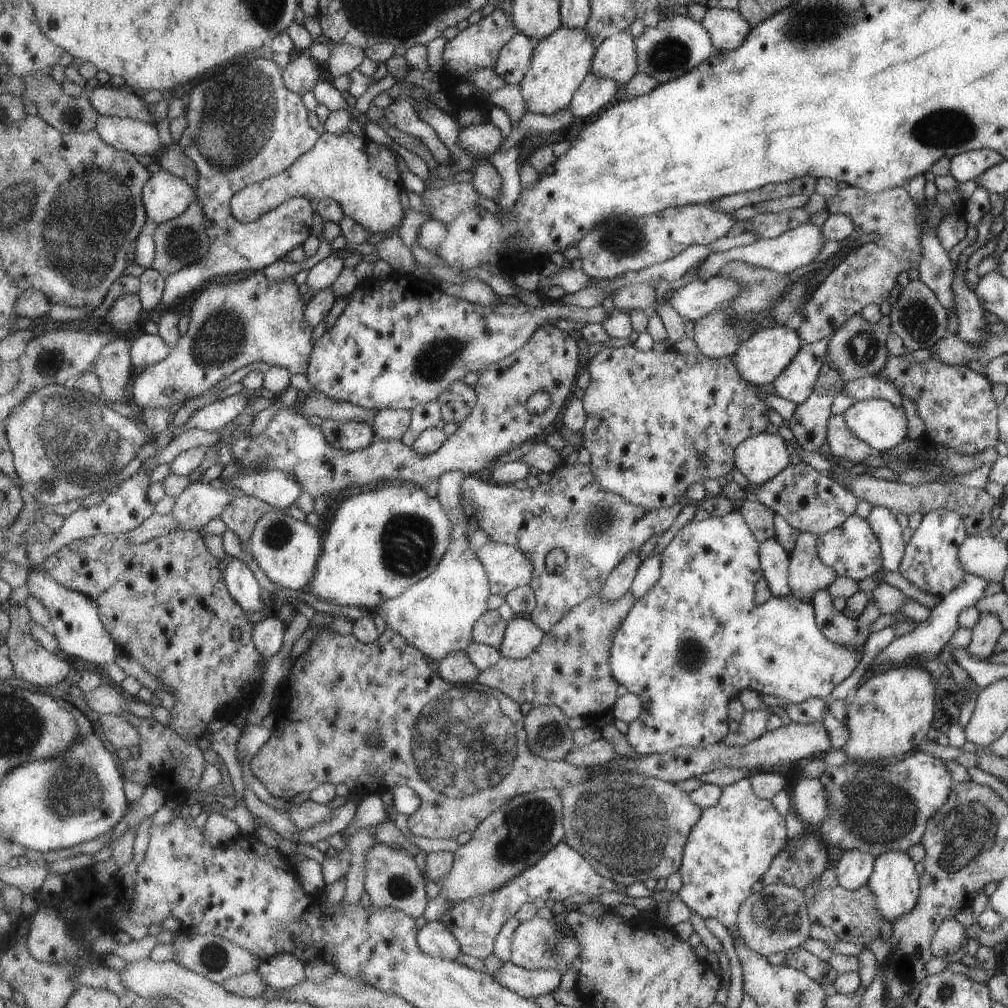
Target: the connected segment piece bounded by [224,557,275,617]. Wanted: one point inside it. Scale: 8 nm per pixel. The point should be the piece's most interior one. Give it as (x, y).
(243, 585)

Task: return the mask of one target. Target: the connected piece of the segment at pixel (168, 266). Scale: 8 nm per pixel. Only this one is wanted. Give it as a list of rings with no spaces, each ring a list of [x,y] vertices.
[[[196,196],[196,199],[191,203],[187,212],[166,223],[158,224],[154,232],[156,257],[152,267],[167,278],[175,274],[175,272],[179,272],[182,268],[190,267],[191,264],[198,263],[199,260],[204,259],[209,247],[211,247],[211,240],[207,234],[205,219],[206,214]]]

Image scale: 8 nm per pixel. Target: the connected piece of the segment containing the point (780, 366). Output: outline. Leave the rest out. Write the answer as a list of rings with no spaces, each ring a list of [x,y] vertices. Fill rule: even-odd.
[[[772,325],[769,328],[761,328],[759,332],[755,332],[743,340],[741,348],[734,354],[735,364],[737,364],[745,382],[769,387],[773,380],[787,367],[787,364],[790,364],[794,356],[798,354],[802,345],[799,334],[785,326]]]

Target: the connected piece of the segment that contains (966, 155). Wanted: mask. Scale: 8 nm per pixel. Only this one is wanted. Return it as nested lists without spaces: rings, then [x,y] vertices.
[[[973,149],[950,158],[950,175],[959,183],[974,180],[983,171],[1001,163],[1003,156],[991,149]]]

